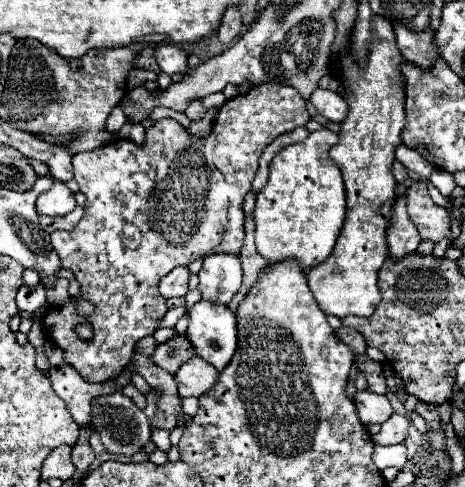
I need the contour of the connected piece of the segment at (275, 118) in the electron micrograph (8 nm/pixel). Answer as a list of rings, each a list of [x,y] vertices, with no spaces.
[[[259,84],[247,94],[239,94],[223,104],[215,118],[215,126],[207,138],[189,134],[177,120],[161,118],[147,132],[141,144],[133,140],[115,140],[93,152],[81,152],[73,156],[73,172],[79,190],[87,196],[85,216],[71,232],[53,232],[53,248],[61,258],[61,266],[71,270],[81,284],[79,298],[95,304],[95,314],[87,322],[95,328],[93,342],[77,338],[75,324],[83,320],[75,312],[75,306],[63,304],[47,310],[43,322],[47,334],[65,350],[65,362],[79,370],[87,382],[101,382],[111,376],[119,376],[127,368],[135,344],[139,338],[149,336],[157,330],[157,322],[167,312],[166,300],[159,294],[159,280],[177,266],[187,266],[191,260],[205,258],[211,254],[235,254],[239,250],[223,250],[221,242],[225,236],[229,192],[233,184],[253,182],[259,168],[259,156],[265,146],[271,144],[279,134],[291,132],[293,128],[307,124],[311,116],[305,110],[305,100],[293,86],[285,84]]]

